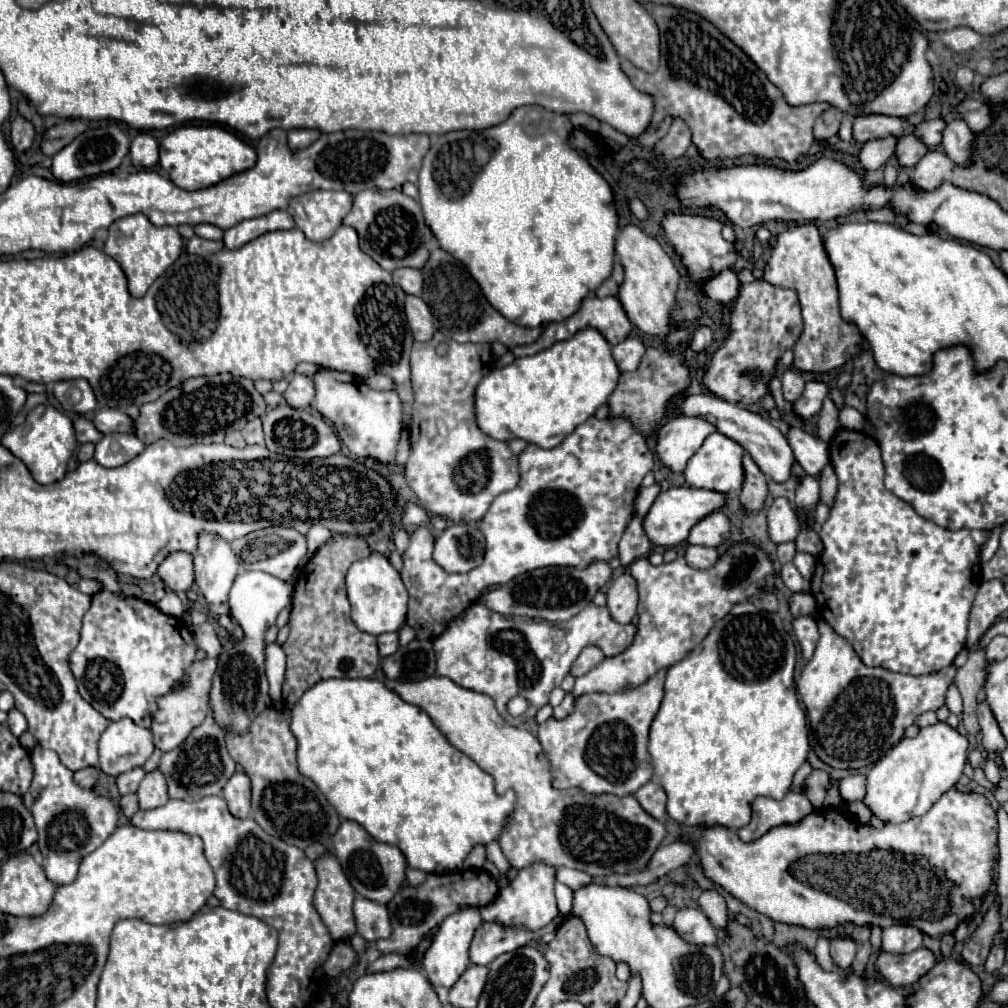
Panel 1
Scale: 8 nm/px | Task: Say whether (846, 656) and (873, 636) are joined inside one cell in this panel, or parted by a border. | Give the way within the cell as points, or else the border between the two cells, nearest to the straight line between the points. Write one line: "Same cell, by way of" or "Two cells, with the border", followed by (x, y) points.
Two cells, with the border (818, 617), (821, 617), (838, 635), (844, 637), (852, 645), (854, 651), (856, 651), (866, 667), (883, 667), (894, 673), (912, 675)

